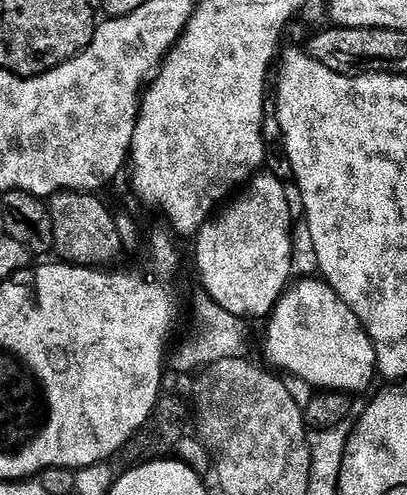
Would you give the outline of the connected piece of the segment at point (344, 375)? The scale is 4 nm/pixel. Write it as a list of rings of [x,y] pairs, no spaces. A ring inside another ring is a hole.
[[[297,279],[276,303],[271,316],[267,317],[265,324],[268,325],[264,328],[267,367],[301,379],[313,390],[345,394],[364,392],[371,386],[372,379],[378,376],[372,340],[354,310],[342,302],[327,282],[315,279]]]

